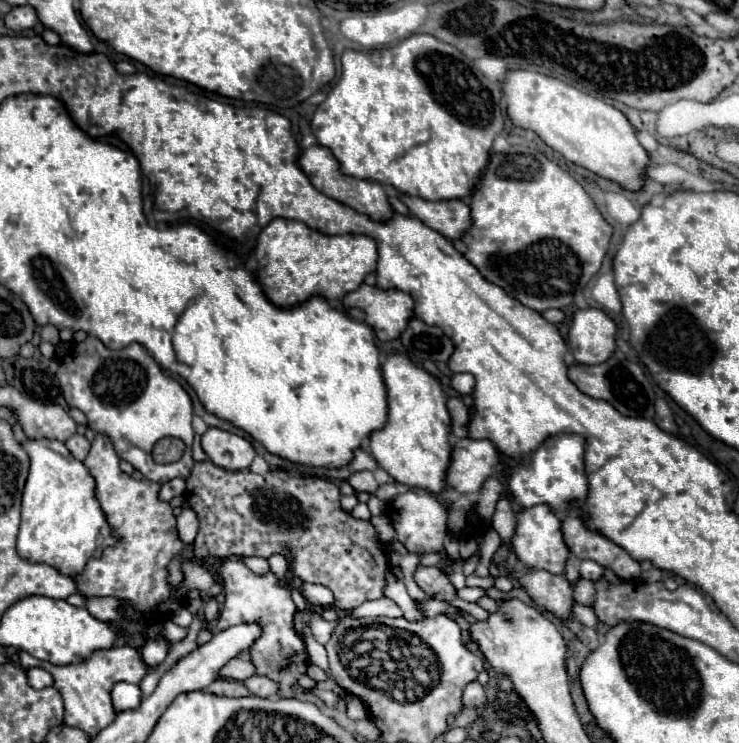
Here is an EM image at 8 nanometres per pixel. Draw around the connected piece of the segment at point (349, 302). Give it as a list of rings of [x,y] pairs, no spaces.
[[[361,284],[357,290],[349,292],[343,300],[345,304],[345,310],[357,318],[357,320],[363,320],[367,322],[369,320],[369,326],[373,328],[375,336],[385,342],[385,340],[393,340],[393,338],[399,338],[401,332],[405,330],[405,326],[409,324],[409,320],[413,318],[413,298],[407,294],[407,292],[401,292],[401,290],[381,290],[377,286],[367,286],[367,284]]]

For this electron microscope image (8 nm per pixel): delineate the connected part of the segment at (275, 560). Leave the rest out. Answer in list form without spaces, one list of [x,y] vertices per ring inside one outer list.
[[[273,554],[267,558],[267,562],[269,562],[269,568],[275,576],[279,576],[279,578],[287,576],[287,560],[283,554]]]

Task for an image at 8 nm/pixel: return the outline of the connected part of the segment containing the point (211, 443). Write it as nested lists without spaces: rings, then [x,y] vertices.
[[[209,428],[201,438],[201,446],[207,458],[225,470],[245,470],[255,458],[251,442],[219,428]]]

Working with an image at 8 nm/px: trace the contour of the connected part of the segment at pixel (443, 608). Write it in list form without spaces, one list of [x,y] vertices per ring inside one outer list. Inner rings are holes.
[[[427,598],[425,602],[421,602],[421,612],[423,616],[437,616],[437,614],[455,614],[455,608],[447,606],[445,602]]]

